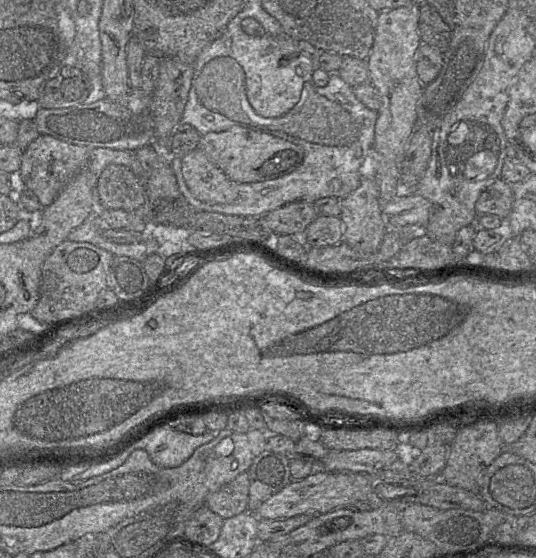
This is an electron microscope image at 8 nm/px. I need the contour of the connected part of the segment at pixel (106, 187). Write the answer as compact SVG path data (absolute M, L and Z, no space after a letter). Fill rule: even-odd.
M110 164L97 179L97 202L105 210L134 212L147 202L146 183L130 169Z

